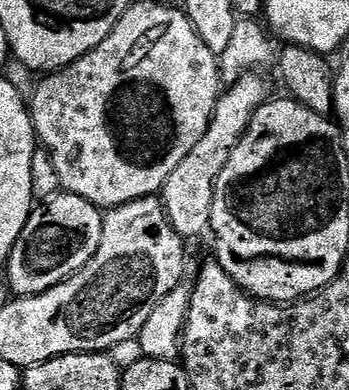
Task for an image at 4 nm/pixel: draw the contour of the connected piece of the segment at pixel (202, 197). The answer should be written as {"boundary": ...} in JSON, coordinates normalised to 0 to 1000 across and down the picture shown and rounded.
{"boundary":[[[725,182],[708,187],[636,236],[582,356],[570,356],[570,367],[547,377],[536,408],[524,408],[524,418],[513,418],[501,438],[490,438],[479,469],[461,482],[456,505],[473,528],[473,549],[481,551],[496,590],[524,613],[602,595],[605,521],[616,521],[616,469],[628,459],[628,438],[639,438],[650,408],[662,408],[662,387],[673,387],[673,377],[691,364],[728,285],[774,256],[768,213],[736,195],[748,192]]]}

